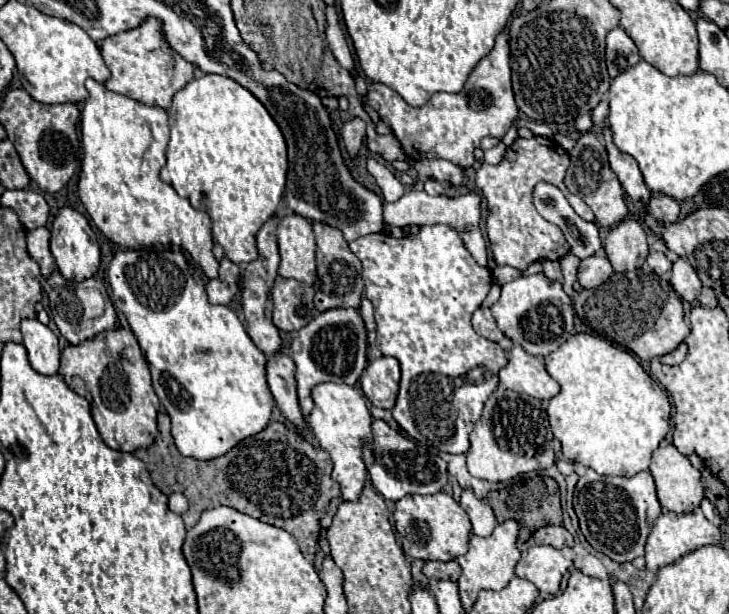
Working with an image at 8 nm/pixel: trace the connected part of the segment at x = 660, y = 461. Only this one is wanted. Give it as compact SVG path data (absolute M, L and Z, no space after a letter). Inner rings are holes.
M663 443L655 453L653 453L653 461L649 467L655 485L657 485L657 497L663 509L673 511L673 513L691 513L693 509L697 509L705 497L705 487L701 483L701 473L689 463L689 459L685 455L681 455L675 445L671 443Z

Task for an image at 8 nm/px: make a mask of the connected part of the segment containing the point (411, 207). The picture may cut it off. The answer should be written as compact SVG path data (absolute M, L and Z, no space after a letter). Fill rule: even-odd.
M409 189L399 201L395 203L383 203L383 217L385 223L395 225L395 227L405 227L405 225L433 225L433 223L441 223L441 225L449 225L451 229L455 229L459 233L459 237L463 239L465 247L471 251L471 255L475 257L475 261L479 265L487 265L487 247L485 247L485 239L481 235L481 197L477 193L467 193L461 197L447 197L447 195L429 195L425 191L417 191L417 189Z

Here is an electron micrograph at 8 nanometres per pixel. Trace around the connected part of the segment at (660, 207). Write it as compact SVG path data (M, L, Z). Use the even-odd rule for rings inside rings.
M653 195L649 201L649 211L651 211L651 215L655 215L663 223L677 221L677 217L679 217L677 201L667 195Z

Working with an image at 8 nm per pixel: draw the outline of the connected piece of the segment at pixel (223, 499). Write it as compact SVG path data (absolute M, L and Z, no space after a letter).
M161 407L159 413L161 443L139 449L135 455L147 465L157 489L161 489L165 495L179 491L189 499L189 511L183 513L187 529L199 521L199 515L205 509L227 505L291 533L299 541L299 547L305 555L317 553L321 531L319 521L327 513L329 501L333 497L341 497L339 483L331 477L333 461L325 449L313 447L297 431L287 429L279 421L271 421L261 433L243 439L229 453L217 459L197 461L183 457L177 451L169 433L169 425L165 425L169 423L167 411Z

